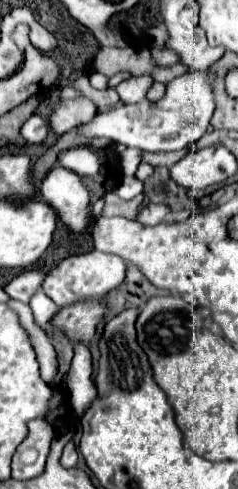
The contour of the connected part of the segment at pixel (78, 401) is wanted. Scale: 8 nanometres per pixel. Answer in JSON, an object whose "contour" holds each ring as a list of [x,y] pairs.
{"contour":[[[85,346],[75,348],[71,360],[71,370],[67,376],[67,402],[77,416],[83,416],[89,410],[89,404],[97,398],[97,386],[93,382],[91,352]]]}

